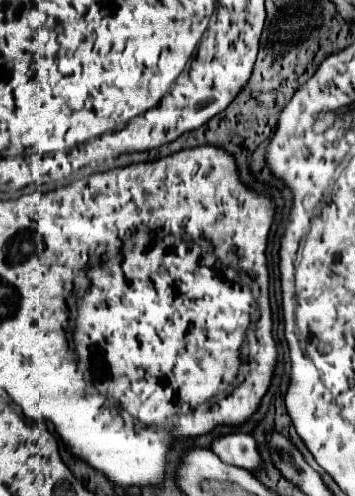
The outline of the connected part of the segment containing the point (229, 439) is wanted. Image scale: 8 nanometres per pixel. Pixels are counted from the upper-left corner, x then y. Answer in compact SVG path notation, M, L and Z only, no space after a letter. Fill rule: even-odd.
M243 432L217 436L211 442L209 450L215 452L223 462L239 466L239 468L255 470L255 468L261 466L257 442L249 434L243 434Z

